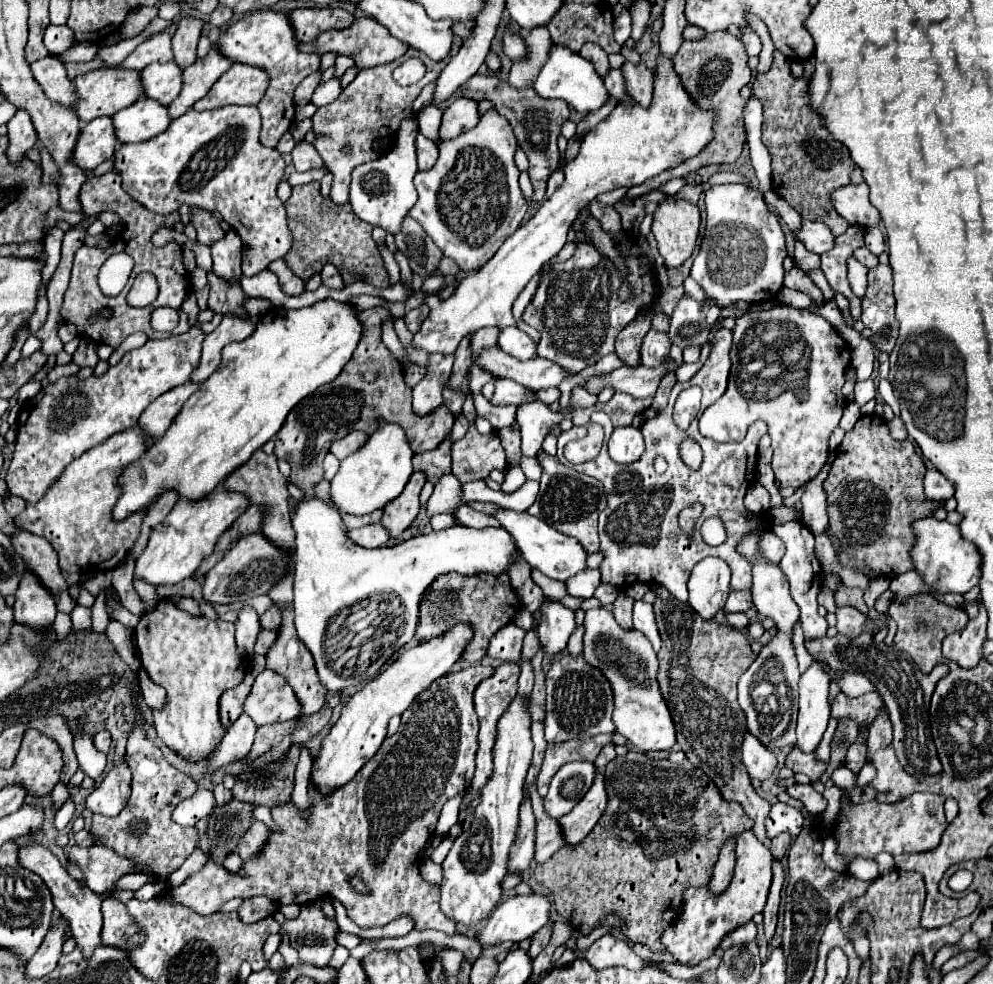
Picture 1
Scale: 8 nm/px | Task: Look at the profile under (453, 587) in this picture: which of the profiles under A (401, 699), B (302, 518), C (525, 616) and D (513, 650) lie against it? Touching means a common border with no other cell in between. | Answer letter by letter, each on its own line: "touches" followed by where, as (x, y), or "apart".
A: touches (449, 627)
B: touches (440, 576)
C: touches (515, 614)
D: touches (494, 634)

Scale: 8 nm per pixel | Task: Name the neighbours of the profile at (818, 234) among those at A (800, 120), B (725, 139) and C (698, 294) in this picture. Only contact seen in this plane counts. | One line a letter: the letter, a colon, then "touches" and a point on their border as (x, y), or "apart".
A: touches (823, 224)
B: apart
C: apart

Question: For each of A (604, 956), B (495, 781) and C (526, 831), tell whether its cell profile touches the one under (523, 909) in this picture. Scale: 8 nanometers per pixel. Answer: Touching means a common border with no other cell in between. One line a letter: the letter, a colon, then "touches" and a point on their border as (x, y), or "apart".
A: apart
B: touches (489, 915)
C: apart

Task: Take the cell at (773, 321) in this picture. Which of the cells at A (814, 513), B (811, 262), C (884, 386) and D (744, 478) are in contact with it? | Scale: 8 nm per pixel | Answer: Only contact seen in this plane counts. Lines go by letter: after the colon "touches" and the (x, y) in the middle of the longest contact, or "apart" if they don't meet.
A: touches (817, 475)
B: apart
C: apart
D: touches (731, 441)

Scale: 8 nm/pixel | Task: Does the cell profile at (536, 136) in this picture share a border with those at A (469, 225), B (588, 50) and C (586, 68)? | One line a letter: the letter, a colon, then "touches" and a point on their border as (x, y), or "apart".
A: touches (509, 124)
B: apart
C: touches (550, 98)

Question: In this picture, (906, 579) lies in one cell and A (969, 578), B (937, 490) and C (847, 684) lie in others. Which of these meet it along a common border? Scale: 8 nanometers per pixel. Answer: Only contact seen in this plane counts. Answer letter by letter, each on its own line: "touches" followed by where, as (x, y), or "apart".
A: touches (922, 580)
B: apart
C: apart

